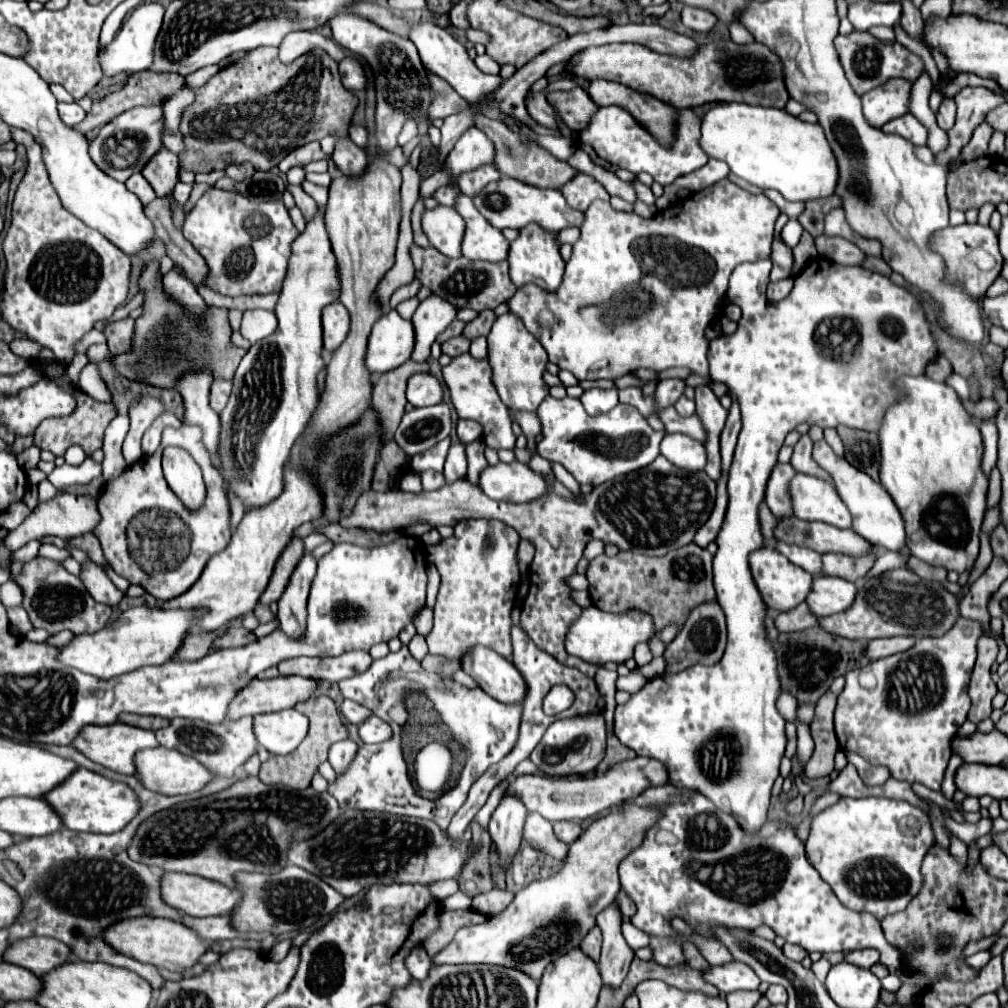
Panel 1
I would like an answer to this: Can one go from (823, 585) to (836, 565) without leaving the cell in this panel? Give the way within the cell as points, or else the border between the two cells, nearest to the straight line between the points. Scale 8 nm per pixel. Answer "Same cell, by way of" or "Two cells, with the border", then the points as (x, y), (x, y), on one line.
Two cells, with the border (819, 575), (837, 577), (837, 579), (844, 579), (848, 580), (848, 582), (858, 583)

